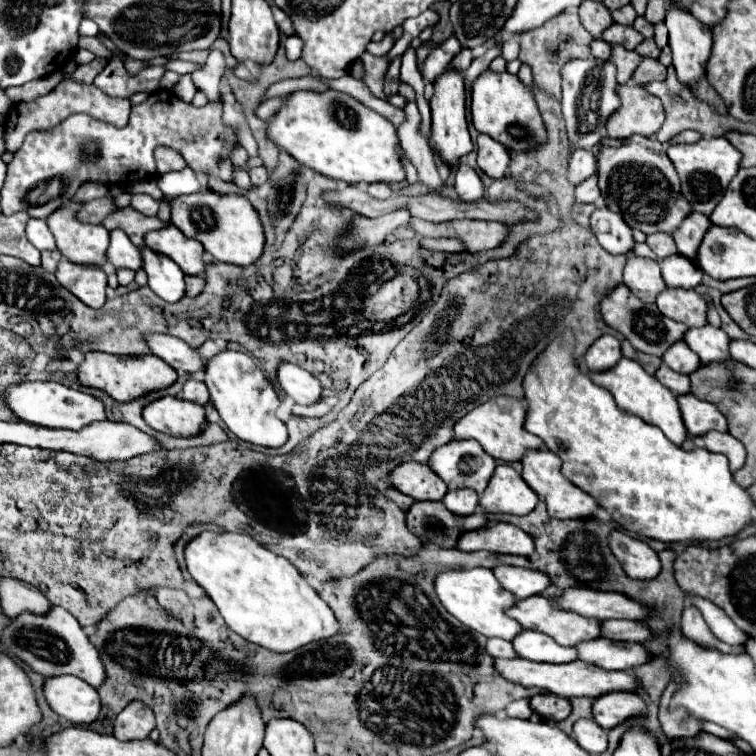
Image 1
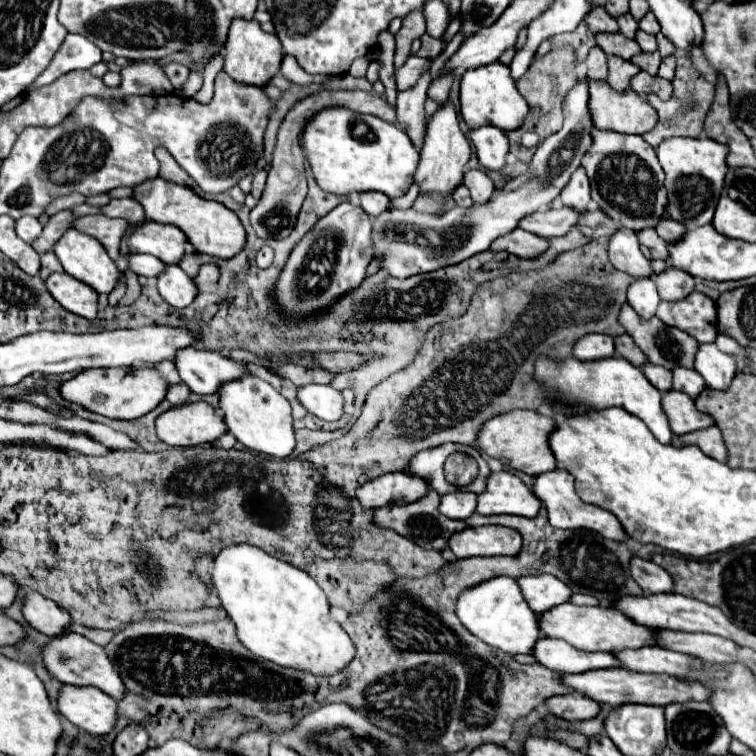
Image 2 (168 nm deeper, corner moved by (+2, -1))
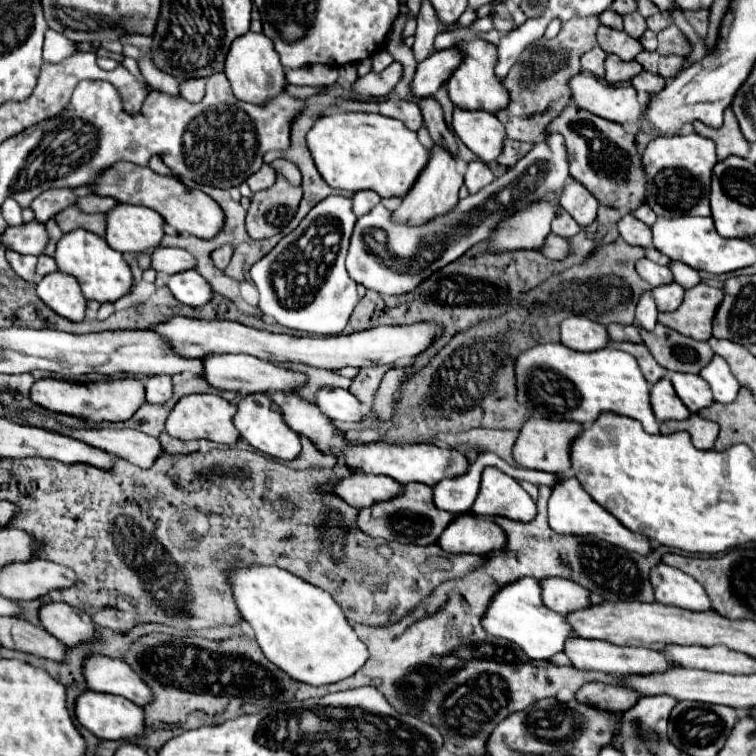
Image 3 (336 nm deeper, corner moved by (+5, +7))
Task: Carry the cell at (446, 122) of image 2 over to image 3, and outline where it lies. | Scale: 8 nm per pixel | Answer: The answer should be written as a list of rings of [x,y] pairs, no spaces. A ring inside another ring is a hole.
[[[434,145],[434,149],[430,151],[430,161],[426,169],[420,173],[418,181],[414,183],[410,193],[404,197],[402,205],[392,213],[392,221],[404,223],[404,225],[426,225],[426,221],[430,221],[432,217],[450,213],[450,209],[454,209],[454,205],[458,203],[458,191],[462,183],[464,179],[458,173],[456,159],[444,147]]]

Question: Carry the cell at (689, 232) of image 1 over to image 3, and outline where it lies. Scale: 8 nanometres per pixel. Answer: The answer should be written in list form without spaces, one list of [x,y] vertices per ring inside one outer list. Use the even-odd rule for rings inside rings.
[[[640,205],[632,215],[634,215],[636,219],[640,219],[642,223],[646,223],[646,225],[652,225],[652,223],[656,221],[656,213],[654,213],[648,205]]]

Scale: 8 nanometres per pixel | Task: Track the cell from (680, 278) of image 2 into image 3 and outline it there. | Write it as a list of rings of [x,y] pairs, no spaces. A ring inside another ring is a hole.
[[[670,283],[670,285],[660,285],[652,289],[652,297],[656,301],[658,311],[674,311],[678,309],[678,305],[682,303],[684,297],[684,289],[678,283]]]

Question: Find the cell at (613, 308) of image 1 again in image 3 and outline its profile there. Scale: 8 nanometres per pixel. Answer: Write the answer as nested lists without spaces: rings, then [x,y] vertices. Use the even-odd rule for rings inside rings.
[[[658,323],[652,333],[640,329],[640,335],[654,359],[668,371],[700,373],[700,369],[710,363],[710,357],[714,357],[708,343],[682,337],[662,323]]]

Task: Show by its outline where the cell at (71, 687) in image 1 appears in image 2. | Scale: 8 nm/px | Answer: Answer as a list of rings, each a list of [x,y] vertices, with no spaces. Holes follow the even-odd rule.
[[[63,683],[57,709],[75,727],[93,735],[107,735],[117,719],[117,701],[97,687],[79,687]]]

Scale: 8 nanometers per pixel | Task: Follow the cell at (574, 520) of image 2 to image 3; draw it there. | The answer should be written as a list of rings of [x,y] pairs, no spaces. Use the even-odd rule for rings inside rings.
[[[562,477],[562,481],[552,489],[552,497],[548,501],[548,521],[550,529],[558,535],[582,535],[582,537],[596,537],[600,541],[608,541],[610,545],[622,547],[626,551],[634,551],[638,555],[650,555],[652,553],[652,543],[646,535],[632,533],[626,529],[618,519],[612,517],[604,507],[600,507],[576,481],[576,477]]]

